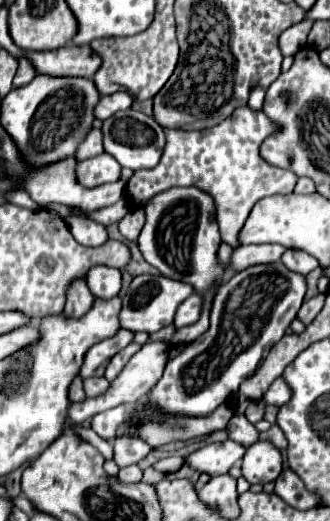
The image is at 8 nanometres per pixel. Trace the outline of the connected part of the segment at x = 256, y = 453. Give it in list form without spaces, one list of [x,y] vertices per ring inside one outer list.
[[[258,440],[248,446],[246,456],[242,458],[242,476],[250,484],[266,484],[278,478],[282,472],[282,454],[280,450],[266,440]]]

